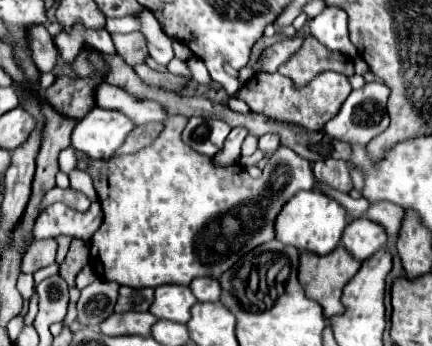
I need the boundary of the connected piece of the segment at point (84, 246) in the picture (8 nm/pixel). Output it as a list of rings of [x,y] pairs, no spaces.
[[[73,240],[67,258],[59,264],[59,274],[69,286],[75,286],[75,274],[89,262],[89,242]]]

